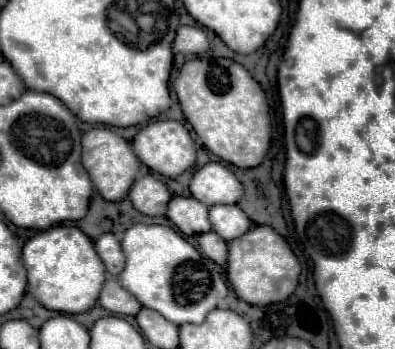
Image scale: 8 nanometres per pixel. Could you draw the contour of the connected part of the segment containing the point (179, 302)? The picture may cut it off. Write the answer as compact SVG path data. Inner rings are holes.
M134 224L122 238L122 250L126 254L126 268L118 276L120 284L134 294L142 306L160 312L176 326L204 322L206 314L214 310L228 292L224 268L218 268L216 262L204 258L174 228Z

